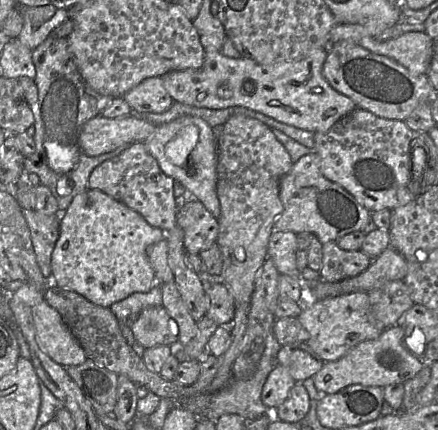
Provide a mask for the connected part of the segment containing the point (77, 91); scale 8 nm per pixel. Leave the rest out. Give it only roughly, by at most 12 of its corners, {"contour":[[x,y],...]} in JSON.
{"contour":[[67,37],[33,50],[39,176],[61,214],[94,168],[129,145],[87,156],[84,123],[114,98],[85,82]]}

